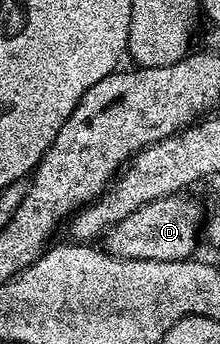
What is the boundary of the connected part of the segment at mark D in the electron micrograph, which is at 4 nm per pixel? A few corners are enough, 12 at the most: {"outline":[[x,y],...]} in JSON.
{"outline":[[183,193],[141,205],[105,236],[118,259],[181,261],[201,239]]}

